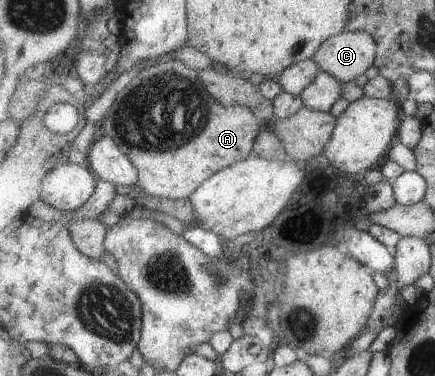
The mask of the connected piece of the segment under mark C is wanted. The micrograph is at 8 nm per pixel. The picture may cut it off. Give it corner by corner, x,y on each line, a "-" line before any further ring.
344,31
331,36
313,56
322,71
330,73
341,83
349,83
360,78
371,66
375,66
377,41
366,31

